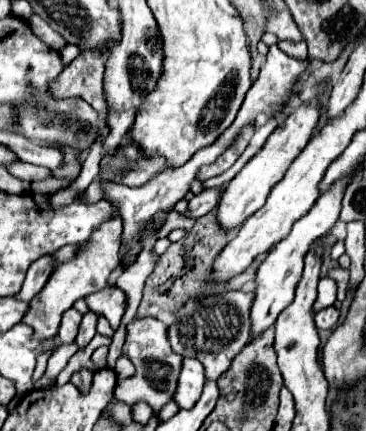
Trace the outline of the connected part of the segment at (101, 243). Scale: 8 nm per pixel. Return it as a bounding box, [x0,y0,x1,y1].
[24,201,122,341]

